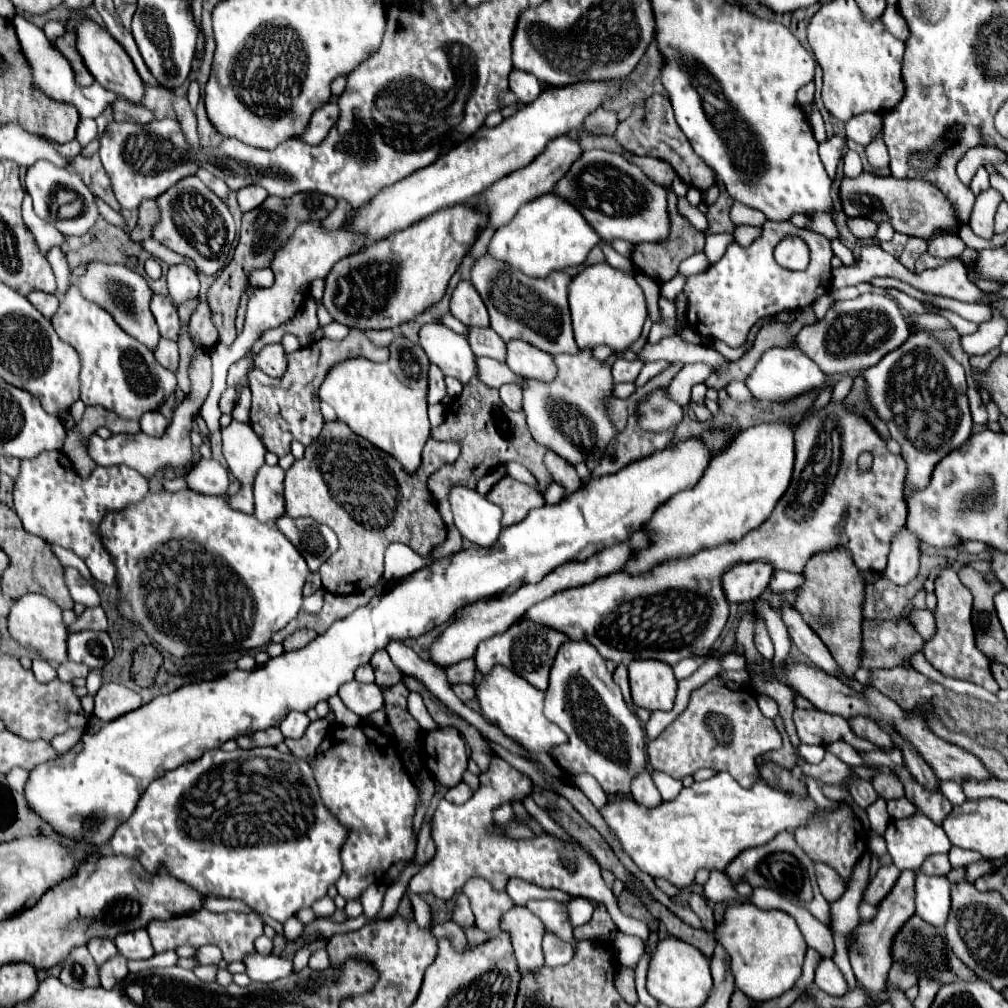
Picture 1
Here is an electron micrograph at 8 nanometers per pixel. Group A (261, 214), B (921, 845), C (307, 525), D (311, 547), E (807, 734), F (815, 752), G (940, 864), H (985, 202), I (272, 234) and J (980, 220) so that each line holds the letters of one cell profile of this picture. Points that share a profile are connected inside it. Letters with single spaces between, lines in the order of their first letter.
A I
B
C D
E
F
G
H J

